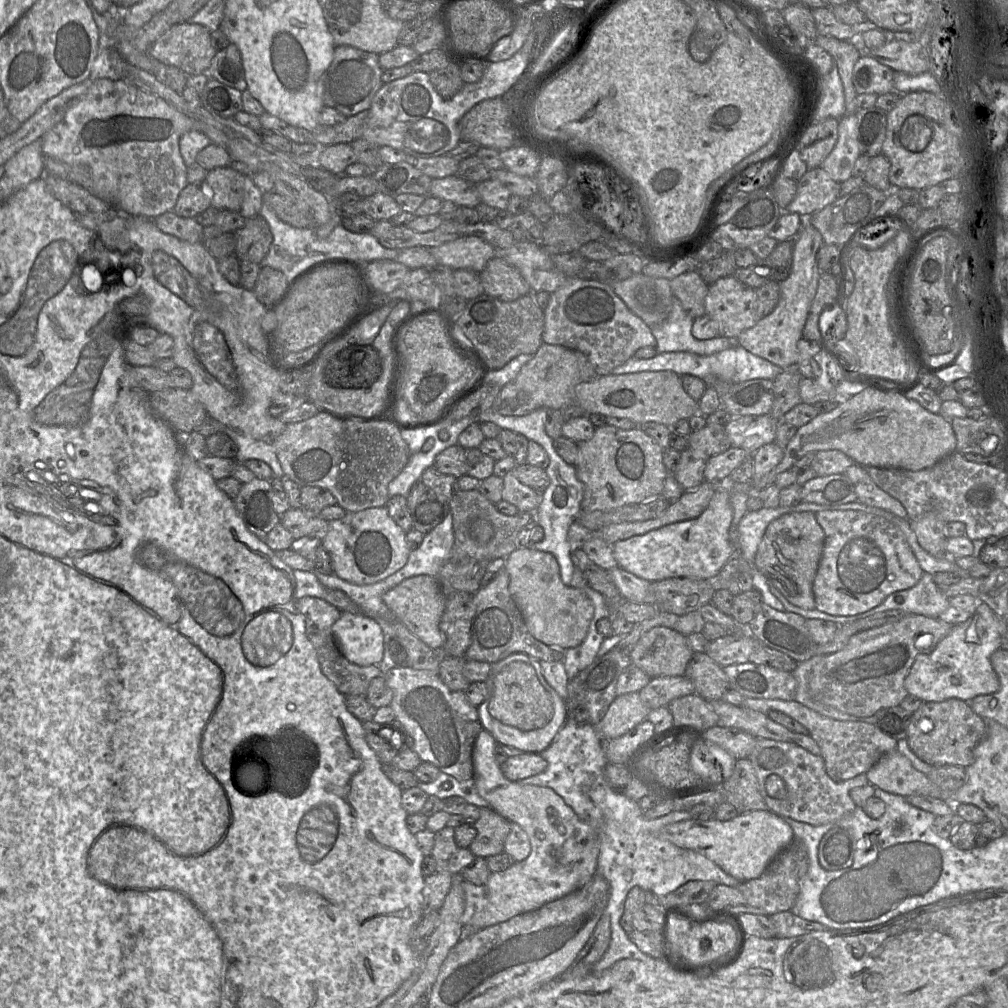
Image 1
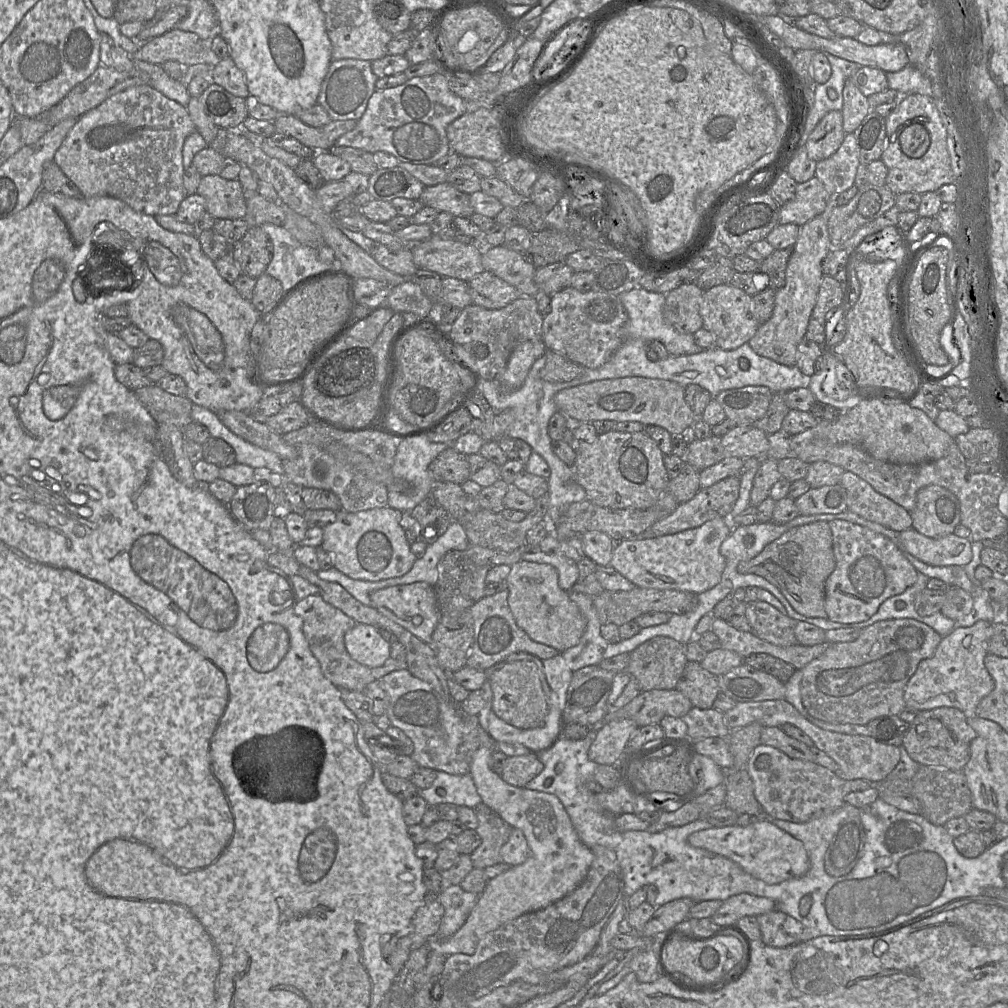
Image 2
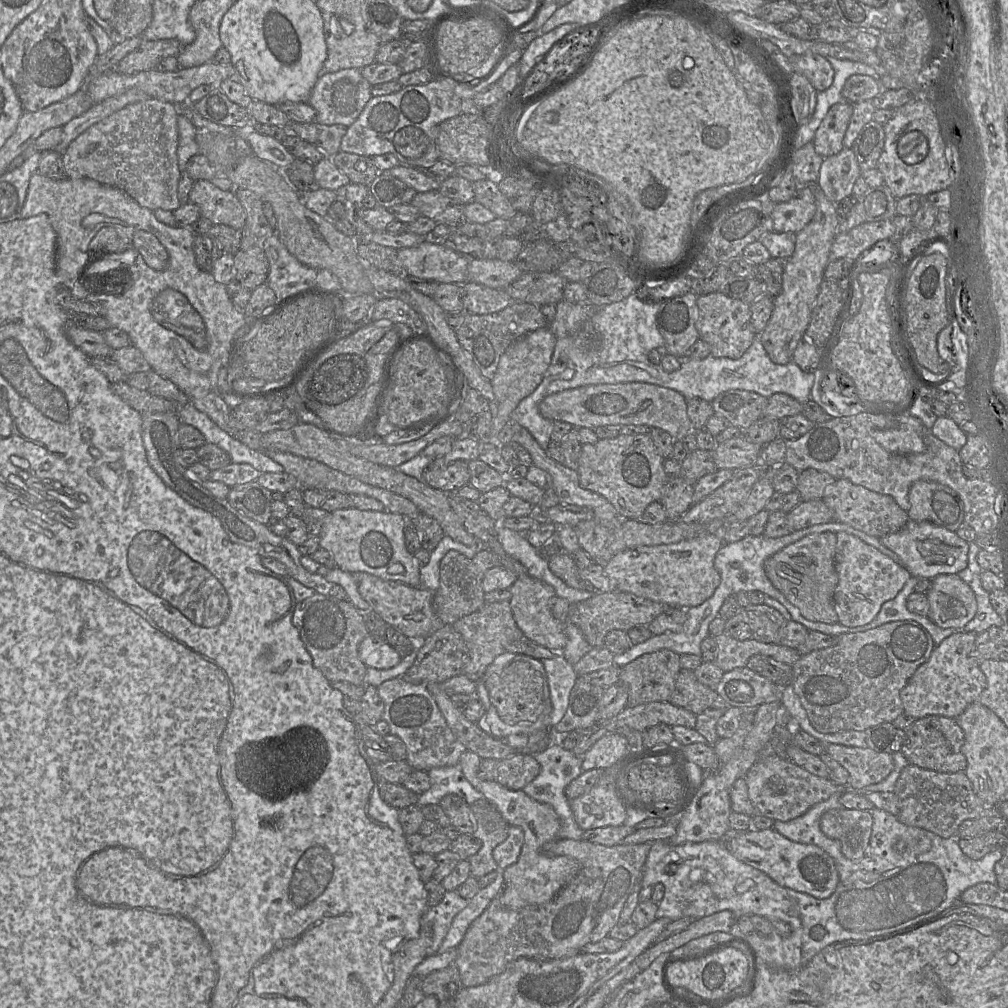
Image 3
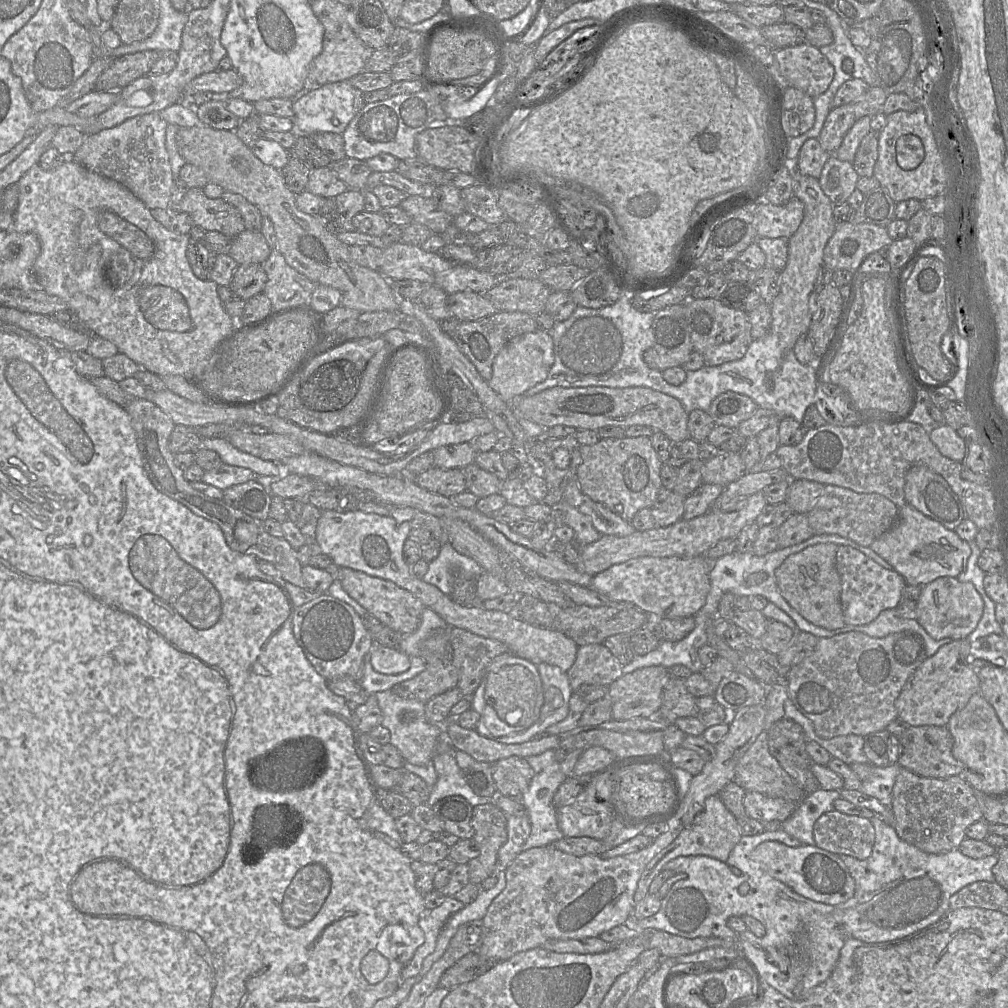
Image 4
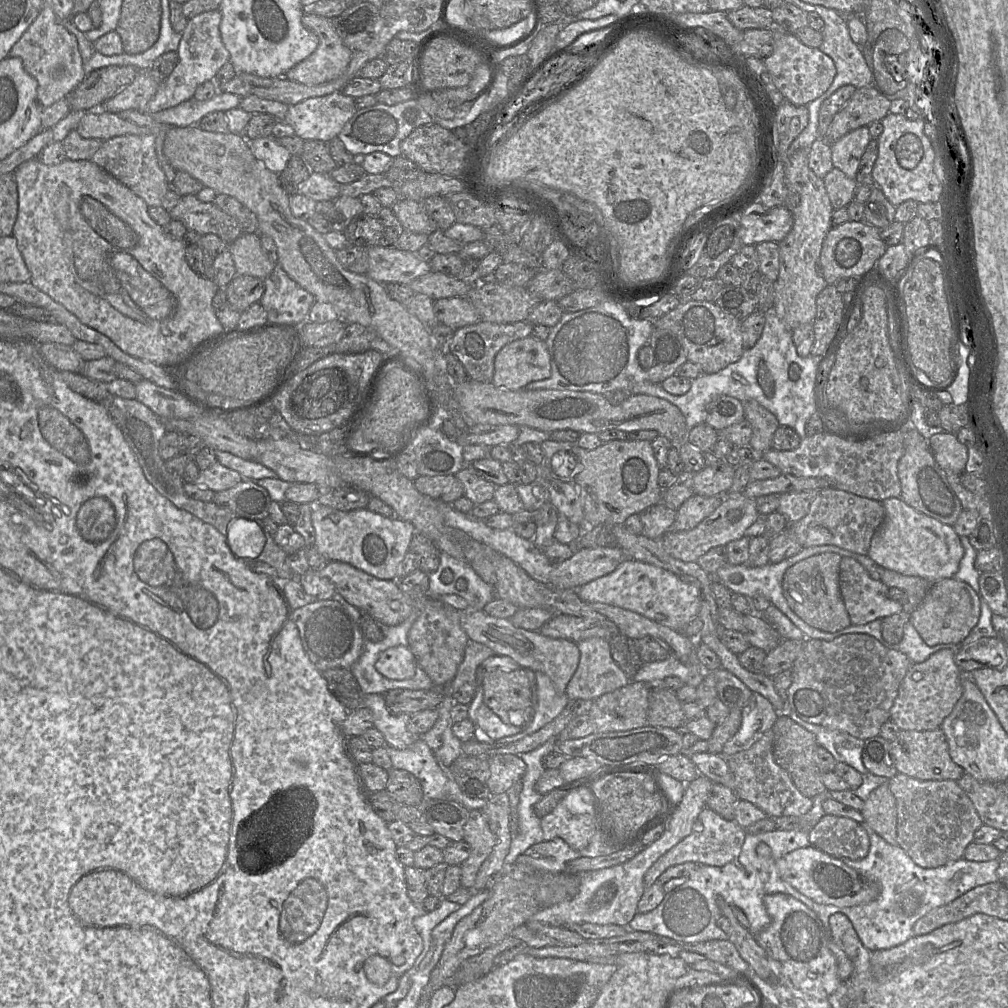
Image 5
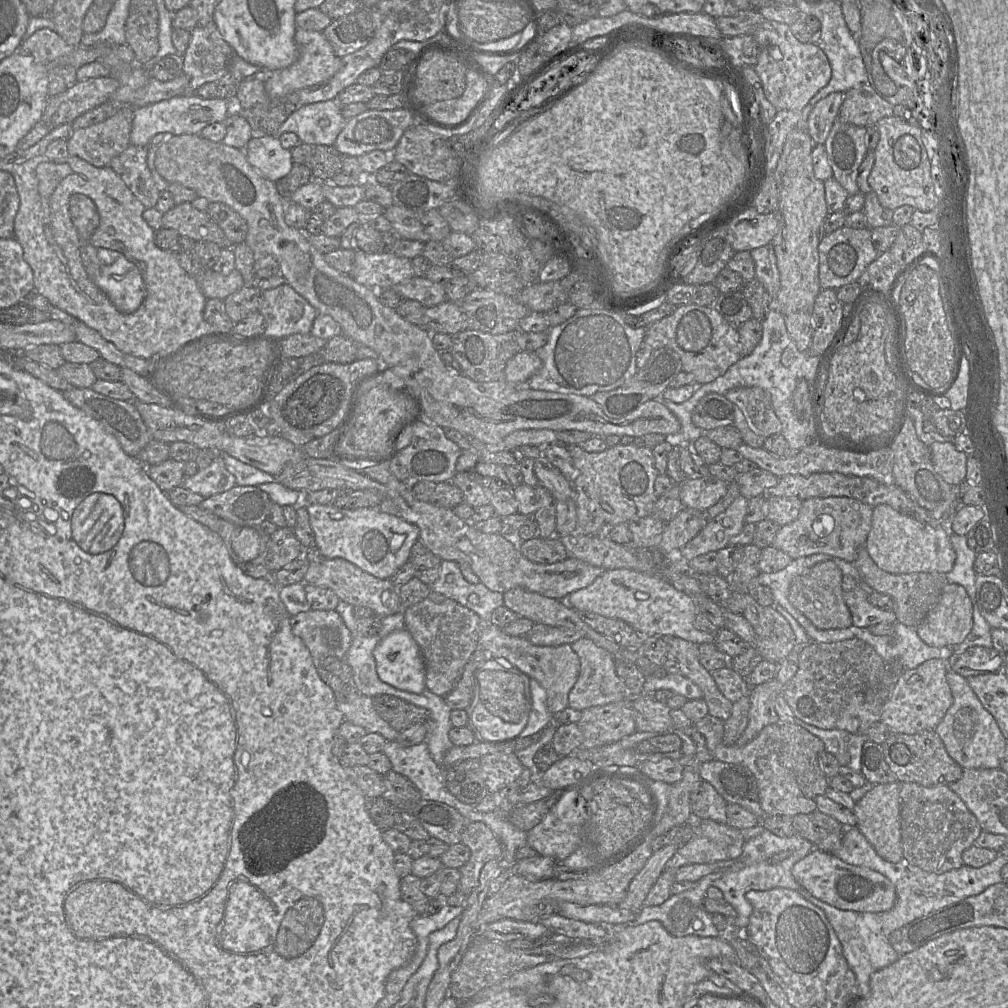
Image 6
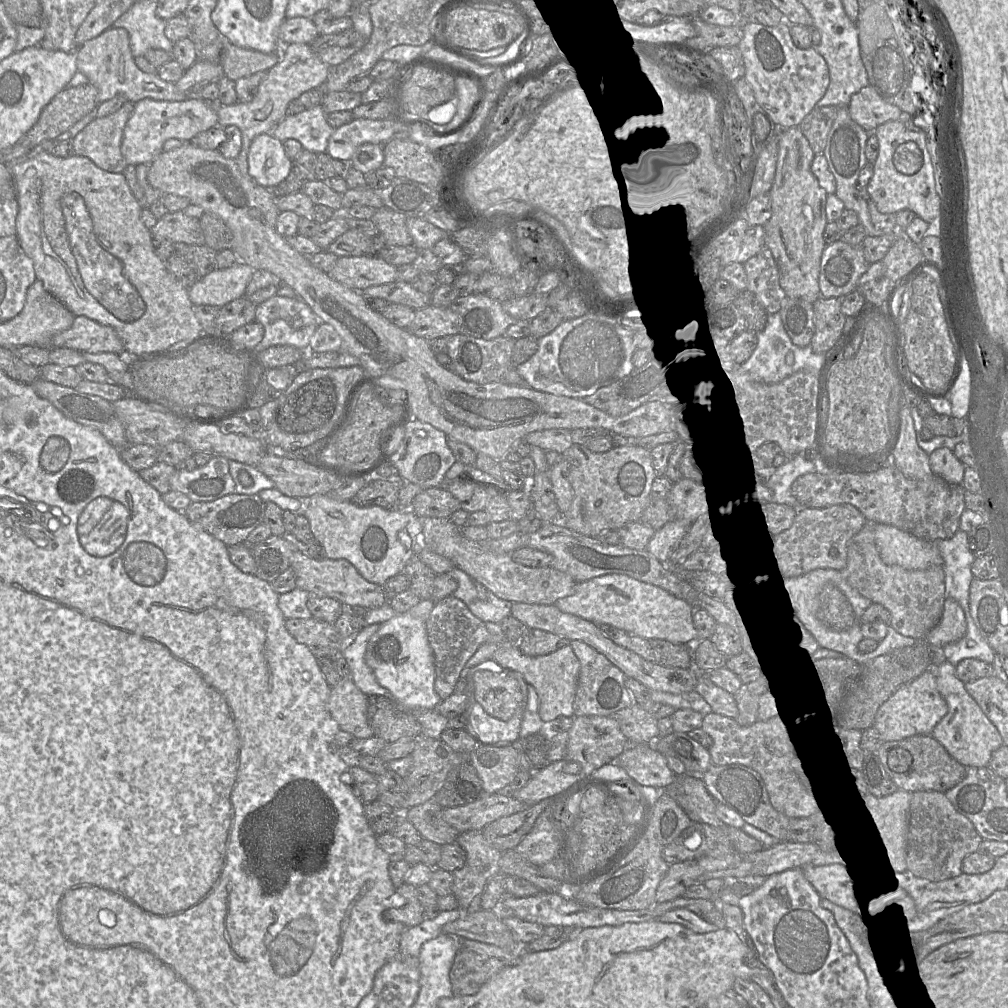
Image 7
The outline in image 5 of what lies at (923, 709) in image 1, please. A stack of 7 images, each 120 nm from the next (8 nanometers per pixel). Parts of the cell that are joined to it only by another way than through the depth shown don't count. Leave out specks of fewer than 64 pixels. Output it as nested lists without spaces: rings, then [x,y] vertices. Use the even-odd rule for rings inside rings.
[[[901,730],[890,742],[890,752],[899,773],[919,780],[959,780],[964,769],[950,757],[944,732],[935,730]]]

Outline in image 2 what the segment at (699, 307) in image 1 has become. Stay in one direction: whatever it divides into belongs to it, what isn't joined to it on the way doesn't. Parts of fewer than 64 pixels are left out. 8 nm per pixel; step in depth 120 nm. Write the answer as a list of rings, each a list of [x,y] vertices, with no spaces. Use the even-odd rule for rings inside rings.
[[[685,283],[666,294],[663,318],[681,333],[694,334],[703,327],[699,307],[703,291],[695,283]]]

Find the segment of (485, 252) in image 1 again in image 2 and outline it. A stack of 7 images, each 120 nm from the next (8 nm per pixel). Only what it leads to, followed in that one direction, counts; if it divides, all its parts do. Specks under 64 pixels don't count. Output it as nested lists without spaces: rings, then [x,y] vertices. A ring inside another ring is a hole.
[[[431,235],[415,245],[411,252],[418,269],[432,271],[442,278],[468,282],[484,271],[483,250],[459,240]]]

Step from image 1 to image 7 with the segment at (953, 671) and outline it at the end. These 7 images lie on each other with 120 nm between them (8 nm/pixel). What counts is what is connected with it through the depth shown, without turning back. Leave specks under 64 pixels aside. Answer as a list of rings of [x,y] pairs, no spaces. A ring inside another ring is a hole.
[[[932,669],[899,687],[878,709],[873,727],[883,741],[898,740],[916,734],[931,734],[935,725],[946,715],[948,706],[936,685]]]

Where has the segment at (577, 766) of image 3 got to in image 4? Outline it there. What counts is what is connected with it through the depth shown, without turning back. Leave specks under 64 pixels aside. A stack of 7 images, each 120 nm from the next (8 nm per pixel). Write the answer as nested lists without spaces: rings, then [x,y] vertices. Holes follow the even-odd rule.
[[[547,750],[539,755],[525,758],[534,770],[534,776],[521,794],[520,801],[524,805],[529,816],[531,832],[526,842],[522,846],[522,851],[533,848],[550,845],[552,842],[564,837],[557,823],[557,809],[552,803],[554,793],[558,787],[568,778],[562,771],[560,763],[555,758],[555,750]]]

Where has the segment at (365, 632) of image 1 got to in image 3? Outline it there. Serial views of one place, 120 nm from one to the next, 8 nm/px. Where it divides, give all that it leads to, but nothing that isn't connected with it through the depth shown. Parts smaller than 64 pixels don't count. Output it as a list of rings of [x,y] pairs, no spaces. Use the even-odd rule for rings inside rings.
[[[370,634],[360,643],[358,653],[367,667],[378,670],[393,668],[402,660],[390,645]]]

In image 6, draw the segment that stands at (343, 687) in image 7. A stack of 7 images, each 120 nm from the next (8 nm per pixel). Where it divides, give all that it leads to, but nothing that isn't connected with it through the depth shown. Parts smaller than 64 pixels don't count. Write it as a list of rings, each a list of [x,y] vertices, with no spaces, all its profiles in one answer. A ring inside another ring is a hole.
[[[359,695],[351,702],[337,703],[344,720],[363,727],[368,733],[379,733],[387,741],[395,741],[399,732],[383,720],[374,709],[373,697]]]

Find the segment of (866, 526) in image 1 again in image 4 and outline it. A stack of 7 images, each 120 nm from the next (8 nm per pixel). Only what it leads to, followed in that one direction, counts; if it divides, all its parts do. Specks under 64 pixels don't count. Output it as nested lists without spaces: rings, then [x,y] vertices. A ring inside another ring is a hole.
[[[846,545],[838,546],[836,568],[841,579],[841,605],[845,624],[859,626],[872,622],[881,611],[896,608],[902,600],[905,578],[888,570],[861,551]]]

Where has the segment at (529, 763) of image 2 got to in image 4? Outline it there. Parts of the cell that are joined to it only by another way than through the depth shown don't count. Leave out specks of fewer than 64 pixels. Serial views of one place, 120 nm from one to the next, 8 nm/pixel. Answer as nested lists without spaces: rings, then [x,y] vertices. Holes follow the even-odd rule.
[[[510,756],[494,763],[493,779],[497,794],[520,799],[533,776],[533,768],[523,757]]]

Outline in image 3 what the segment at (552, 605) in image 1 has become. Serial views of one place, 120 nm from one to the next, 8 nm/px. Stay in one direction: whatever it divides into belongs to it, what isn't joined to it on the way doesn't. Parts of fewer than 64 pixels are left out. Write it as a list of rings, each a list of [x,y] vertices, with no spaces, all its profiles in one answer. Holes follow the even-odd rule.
[[[527,573],[518,576],[509,590],[509,603],[518,628],[537,644],[554,652],[561,652],[567,643],[567,636],[564,625],[554,618],[550,610],[550,601],[555,596],[553,587]]]

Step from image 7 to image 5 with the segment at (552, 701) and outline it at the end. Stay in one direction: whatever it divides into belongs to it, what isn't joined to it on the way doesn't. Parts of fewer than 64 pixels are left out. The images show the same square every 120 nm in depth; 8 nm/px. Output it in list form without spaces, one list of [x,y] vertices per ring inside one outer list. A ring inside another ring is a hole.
[[[461,610],[460,625],[469,639],[486,645],[496,655],[511,657],[522,667],[546,674],[558,693],[566,692],[580,661],[577,643],[567,639],[550,638],[539,631],[515,627],[510,619],[490,616],[484,610]]]

